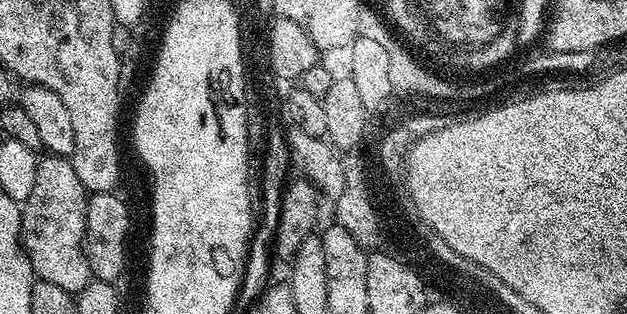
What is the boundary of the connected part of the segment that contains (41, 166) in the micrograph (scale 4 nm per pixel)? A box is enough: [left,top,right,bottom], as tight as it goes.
[21,154,92,294]

